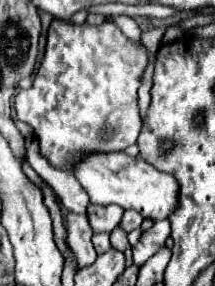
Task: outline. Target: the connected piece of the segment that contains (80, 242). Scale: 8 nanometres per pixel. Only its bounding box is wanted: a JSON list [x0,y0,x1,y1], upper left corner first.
[67,211,97,269]

